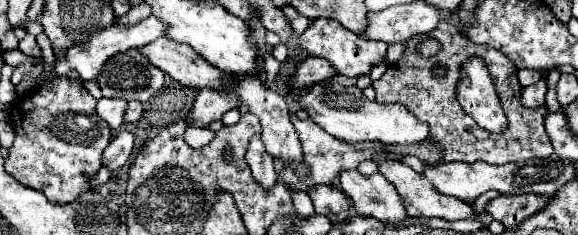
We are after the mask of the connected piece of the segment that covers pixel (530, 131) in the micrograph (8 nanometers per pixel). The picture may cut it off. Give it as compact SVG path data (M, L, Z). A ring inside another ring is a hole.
M440 22L440 26L436 26L436 30L430 30L428 34L410 38L406 42L404 56L398 62L390 64L384 76L376 80L372 86L376 90L376 100L380 104L394 104L394 102L404 104L408 106L408 110L412 110L412 114L416 114L416 118L420 118L422 122L428 122L430 134L426 140L436 142L436 146L444 148L444 154L440 158L440 162L444 164L448 162L474 164L480 160L490 162L490 164L508 164L508 162L530 160L530 158L548 158L554 152L550 138L544 130L546 106L536 108L536 110L522 108L520 104L522 86L518 84L516 68L512 66L512 62L508 62L508 58L500 54L500 50L494 50L484 44L468 42L468 38L464 38L464 34L456 30L456 26L448 26L448 22ZM428 38L434 38L440 42L440 52L432 58L422 58L418 54L418 44ZM472 56L484 60L484 64L488 66L488 72L494 80L494 88L502 102L502 110L508 118L508 128L500 134L492 134L481 128L471 116L463 111L456 100L456 86L460 79L462 63L467 57L472 58ZM436 64L444 64L448 68L444 78L434 78L432 68Z

